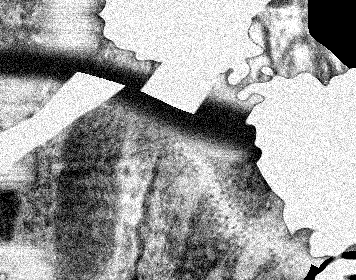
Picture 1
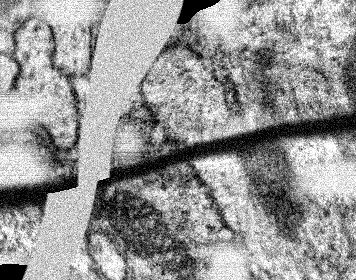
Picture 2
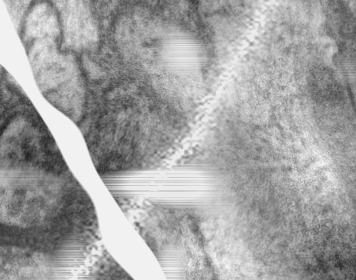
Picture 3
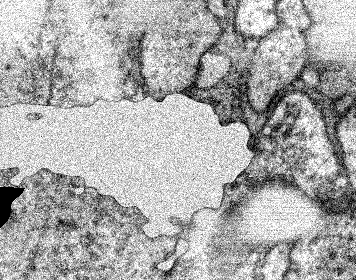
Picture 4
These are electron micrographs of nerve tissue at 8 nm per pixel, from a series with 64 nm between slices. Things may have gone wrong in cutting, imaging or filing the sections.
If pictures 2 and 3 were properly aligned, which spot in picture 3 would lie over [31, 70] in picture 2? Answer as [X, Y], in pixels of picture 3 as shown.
[35, 53]

